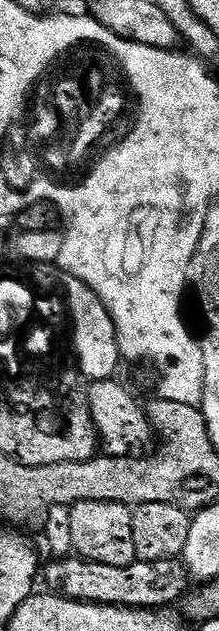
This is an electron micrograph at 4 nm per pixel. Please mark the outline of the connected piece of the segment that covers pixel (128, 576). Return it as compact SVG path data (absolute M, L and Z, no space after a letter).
M54 557L44 567L44 583L51 592L64 599L76 599L79 603L102 603L106 607L148 607L166 609L177 604L188 590L188 572L185 563L178 559L161 559L155 563L136 561L127 567L100 565L100 561L88 561L77 557Z

